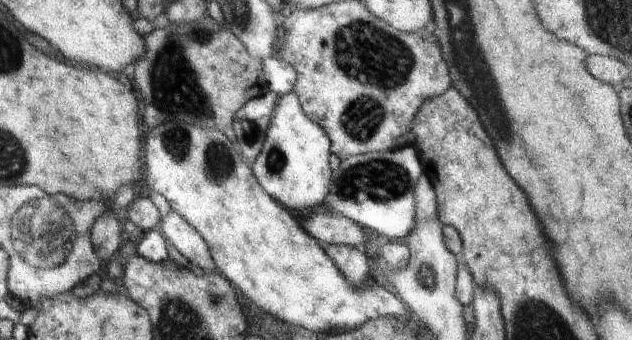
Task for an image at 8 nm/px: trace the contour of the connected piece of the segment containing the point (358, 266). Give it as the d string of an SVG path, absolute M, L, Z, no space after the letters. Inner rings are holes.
M324 244L326 255L338 265L350 283L362 283L368 275L368 258L362 249L354 246Z

